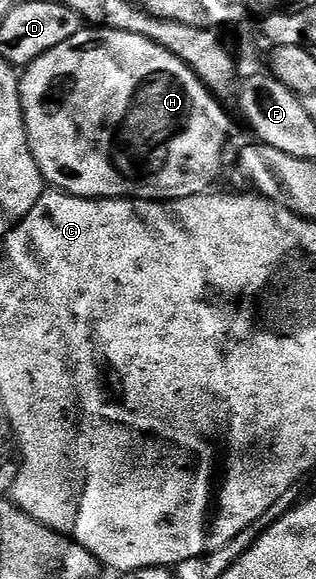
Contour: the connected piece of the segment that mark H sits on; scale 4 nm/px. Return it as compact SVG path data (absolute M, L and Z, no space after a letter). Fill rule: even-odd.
M91 27L78 31L65 45L57 45L57 49L49 49L37 61L33 61L22 72L19 81L19 96L23 120L27 130L29 149L37 161L37 169L41 169L44 184L66 195L76 195L82 199L192 199L195 195L205 195L219 179L219 170L223 167L223 150L227 147L227 138L231 135L231 119L222 102L212 95L209 88L202 83L185 65L185 61L177 61L173 53L161 49L153 41L145 37L137 37L137 33L121 33L104 27Z

